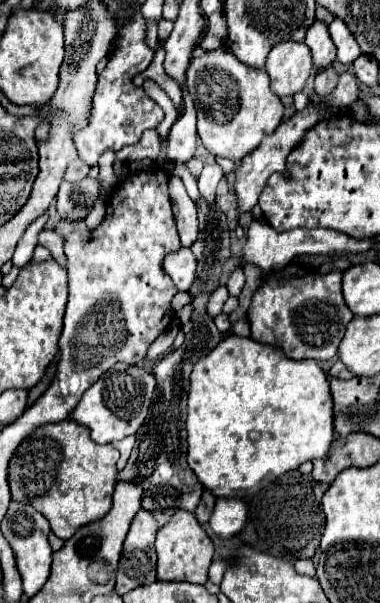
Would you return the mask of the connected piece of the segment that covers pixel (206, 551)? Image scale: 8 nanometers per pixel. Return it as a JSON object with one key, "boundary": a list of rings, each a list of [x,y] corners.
{"boundary":[[[180,511],[170,517],[170,521],[158,529],[156,535],[158,553],[158,579],[160,581],[190,581],[204,585],[208,581],[208,567],[212,563],[214,545],[206,531],[196,521],[194,513]]]}

